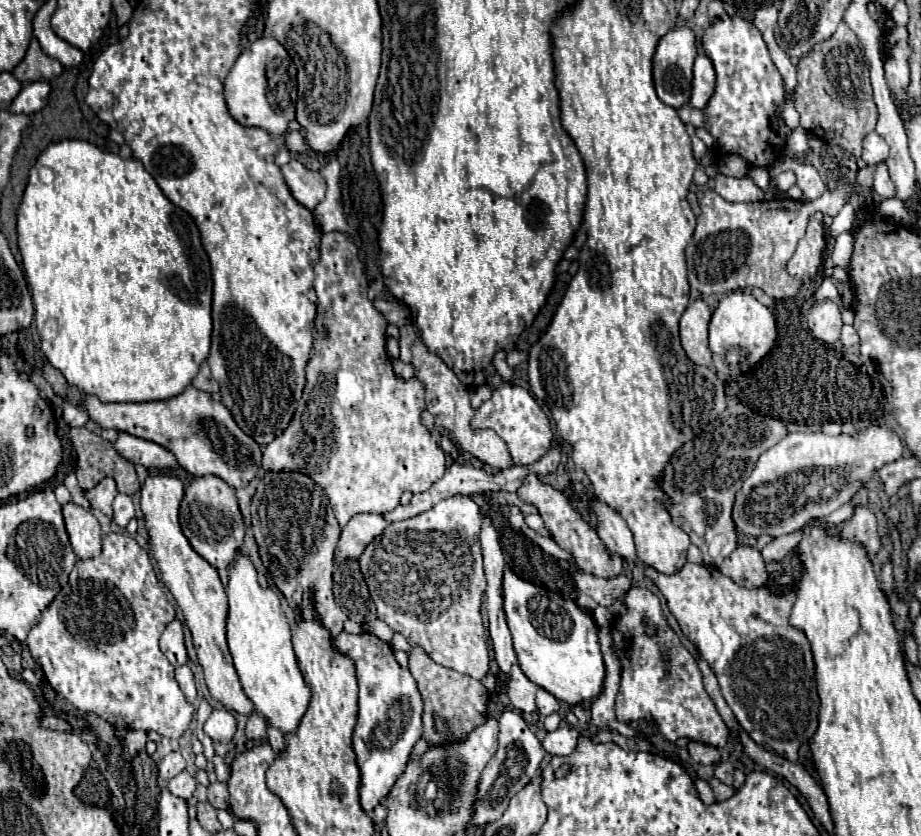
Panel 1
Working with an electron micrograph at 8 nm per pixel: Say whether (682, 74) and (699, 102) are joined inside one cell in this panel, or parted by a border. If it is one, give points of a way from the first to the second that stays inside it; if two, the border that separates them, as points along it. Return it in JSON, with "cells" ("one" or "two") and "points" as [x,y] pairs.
{"cells":"two","points":[[687,105],[692,91],[693,67],[697,55]]}

